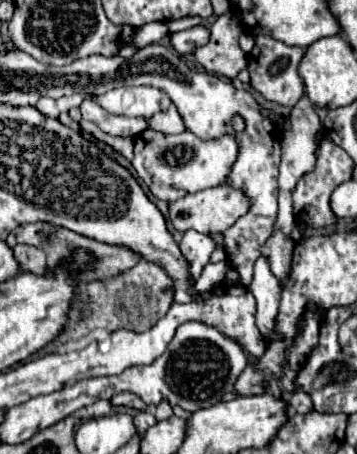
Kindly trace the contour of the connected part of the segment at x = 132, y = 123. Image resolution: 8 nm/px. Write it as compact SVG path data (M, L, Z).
M84 99L82 105L82 117L98 123L98 127L110 135L120 135L120 137L134 137L146 131L148 119L138 119L138 117L124 117L124 115L110 115L104 107L98 107L94 99Z

